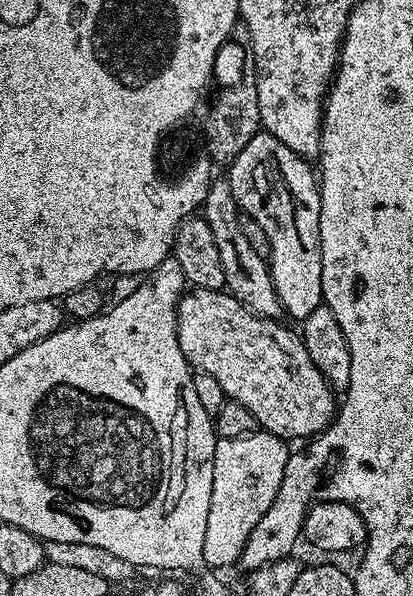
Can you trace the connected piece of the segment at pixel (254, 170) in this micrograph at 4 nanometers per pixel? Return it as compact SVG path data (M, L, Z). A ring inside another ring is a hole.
M259 130L258 134L240 149L234 162L229 164L228 178L230 188L234 194L239 208L245 214L251 215L264 229L270 242L270 255L272 256L272 274L278 296L282 302L282 310L295 321L301 321L312 313L312 309L323 306L322 302L322 254L320 253L320 193L316 182L316 171L310 168L311 164L303 159L284 141L276 141L267 131Z

